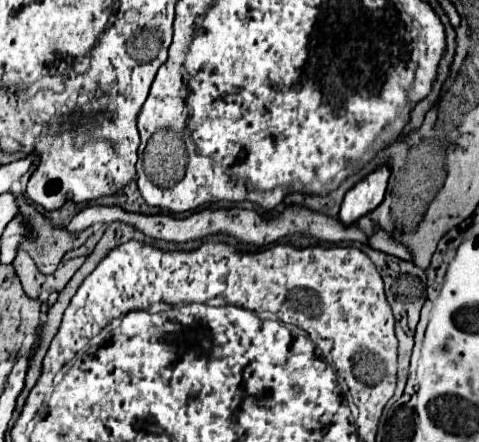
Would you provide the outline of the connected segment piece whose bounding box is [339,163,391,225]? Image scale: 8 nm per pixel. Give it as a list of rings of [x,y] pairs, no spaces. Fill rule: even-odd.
[[[385,163],[385,165],[377,167],[375,171],[371,171],[365,179],[355,183],[345,193],[345,199],[343,199],[343,205],[341,205],[341,213],[339,213],[341,223],[345,223],[345,225],[355,223],[361,215],[373,211],[383,201],[383,195],[385,195],[385,189],[387,189],[387,181],[389,181],[389,175],[391,175],[389,171],[391,169]]]

